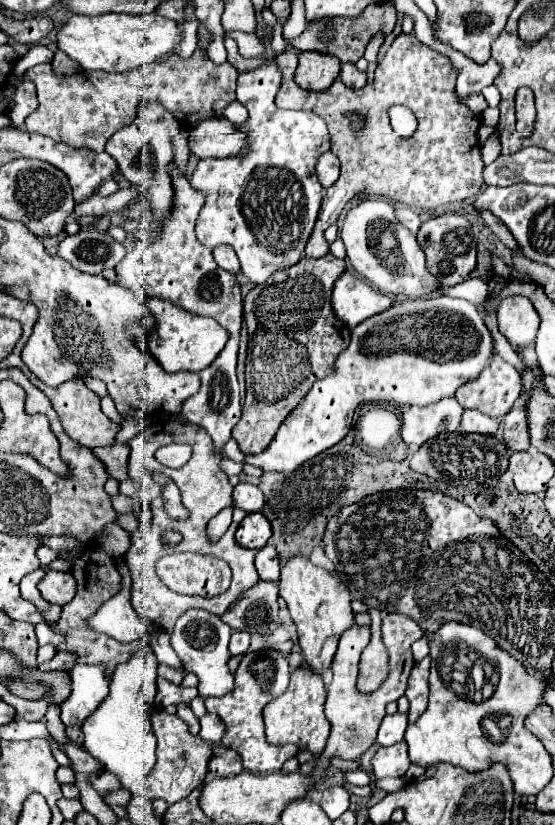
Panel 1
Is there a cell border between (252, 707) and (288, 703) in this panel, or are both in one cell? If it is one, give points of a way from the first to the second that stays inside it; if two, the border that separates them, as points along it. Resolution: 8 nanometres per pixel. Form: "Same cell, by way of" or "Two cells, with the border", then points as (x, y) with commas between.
Two cells, with the border (291, 671), (290, 684), (287, 691), (282, 696), (271, 700), (264, 707), (262, 713), (267, 742), (274, 745)

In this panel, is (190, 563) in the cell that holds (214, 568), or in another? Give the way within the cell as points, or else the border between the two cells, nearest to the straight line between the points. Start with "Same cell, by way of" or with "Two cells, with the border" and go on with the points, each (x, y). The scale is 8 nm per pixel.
Same cell, by way of (202, 564)

